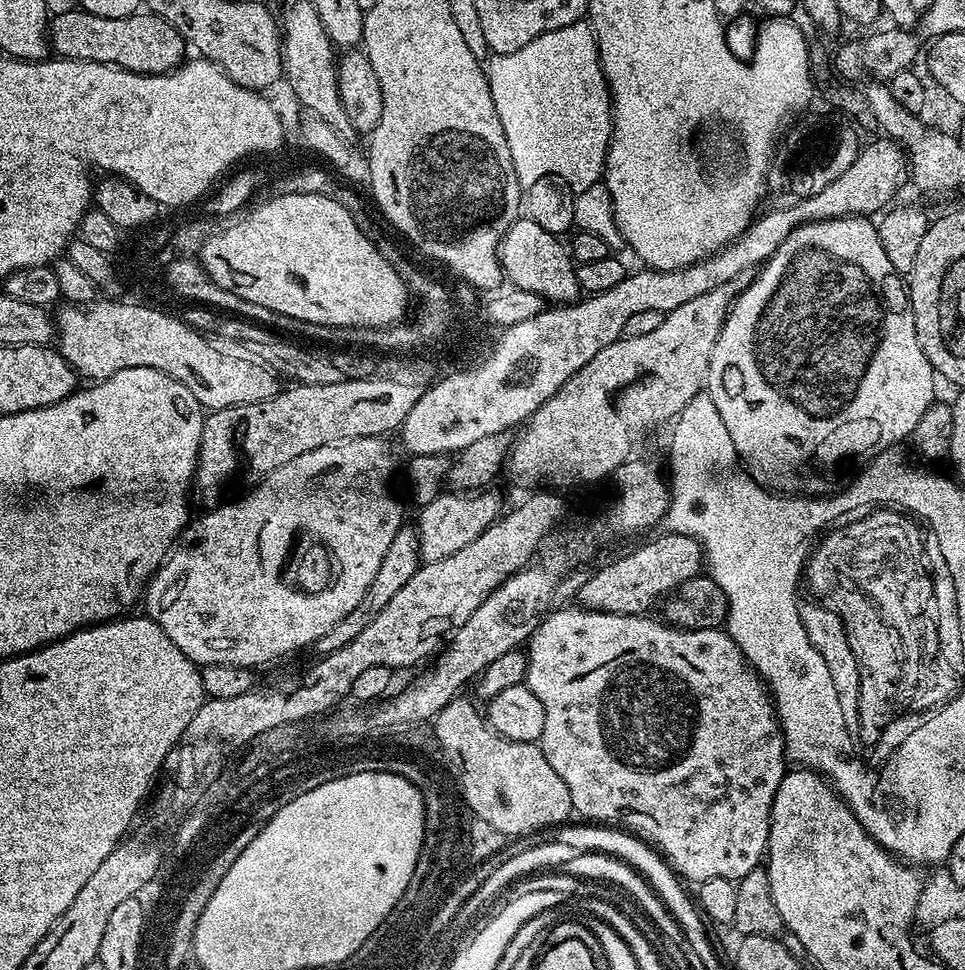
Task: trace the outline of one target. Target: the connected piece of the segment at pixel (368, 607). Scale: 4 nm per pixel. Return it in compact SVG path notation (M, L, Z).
M402 526L398 530L398 534L394 534L394 538L387 548L386 558L382 558L382 566L378 566L378 574L374 574L374 582L370 586L366 598L362 598L362 602L358 602L358 606L354 606L354 610L350 610L350 614L346 614L346 618L342 618L333 628L326 630L326 634L322 634L322 638L316 640L315 651L327 654L334 650L342 650L342 646L346 646L346 642L354 642L354 638L358 638L358 634L362 634L362 630L366 630L366 626L370 626L370 622L374 622L374 618L378 618L382 606L386 606L386 602L390 602L390 598L394 598L394 594L398 594L398 590L402 590L402 586L406 586L406 582L410 582L410 578L414 578L421 563L420 536L415 527Z

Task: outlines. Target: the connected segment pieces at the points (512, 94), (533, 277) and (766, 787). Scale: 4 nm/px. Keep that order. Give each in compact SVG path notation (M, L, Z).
M585 21L534 38L524 48L508 55L495 54L487 63L488 85L499 121L510 146L511 160L521 187L527 188L558 170L558 154L600 154L607 152L612 131L611 96L597 54L596 36Z
M517 218L504 233L500 241L500 267L505 277L517 289L532 291L545 302L553 305L570 305L579 301L582 289L576 277L577 265L574 263L565 241L559 235L548 233L529 218Z
M583 606L575 607L549 611L526 645L526 683L534 698L542 702L542 710L546 714L538 743L546 754L546 762L554 766L554 774L566 782L573 813L577 817L585 816L583 819L588 822L619 826L639 837L651 845L677 876L685 881L693 880L697 885L710 878L739 882L746 874L750 874L750 870L761 867L765 859L768 831L772 825L772 799L786 771L784 735L760 677L748 667L748 661L727 631L720 628L674 628L659 619L647 620L649 617L644 614L623 616L613 612L593 612Z

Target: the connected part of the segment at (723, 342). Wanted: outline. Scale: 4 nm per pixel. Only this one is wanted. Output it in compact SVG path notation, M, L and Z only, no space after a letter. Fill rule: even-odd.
M851 215L839 216L836 220L813 220L807 224L797 224L796 229L781 241L778 248L780 252L800 253L785 268L778 261L769 259L759 269L761 272L756 277L751 277L748 287L736 297L736 301L728 309L728 317L724 320L722 330L714 342L714 350L710 354L706 395L714 402L714 406L718 406L718 414L722 422L726 422L726 430L734 441L736 453L753 473L761 472L756 474L765 481L780 480L784 476L784 484L788 487L785 489L788 490L819 493L816 491L819 490L820 484L814 477L799 476L798 473L792 472L803 464L812 463L814 467L820 468L823 464L836 464L839 460L852 460L855 456L867 457L879 448L888 450L899 445L896 444L899 440L911 437L922 414L926 414L926 410L934 402L935 396L932 395L936 392L938 380L932 371L932 363L926 358L918 342L912 302L908 298L905 281L890 262L890 258L886 258L886 250L882 250L877 225L868 220L871 219L867 215Z

